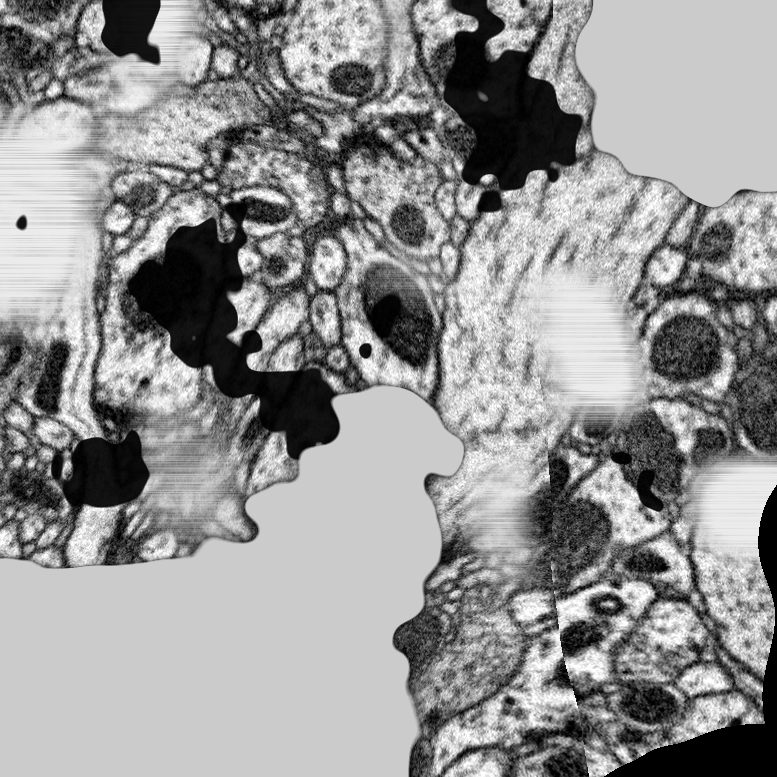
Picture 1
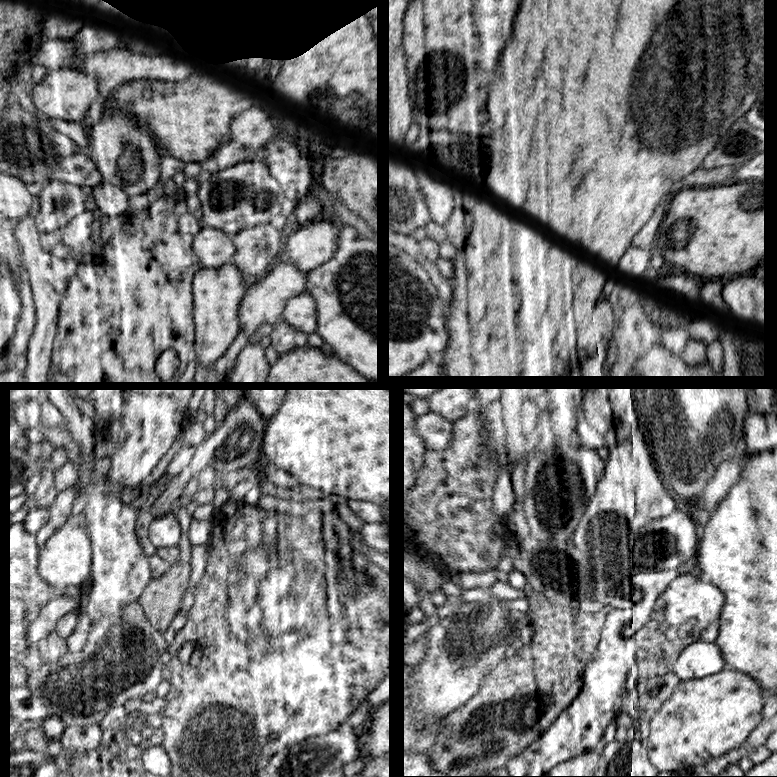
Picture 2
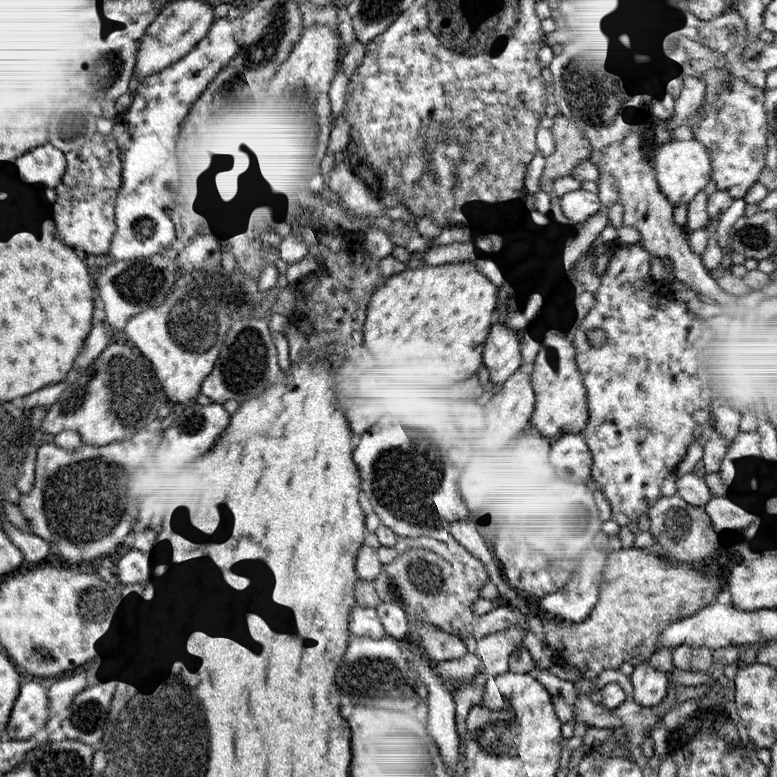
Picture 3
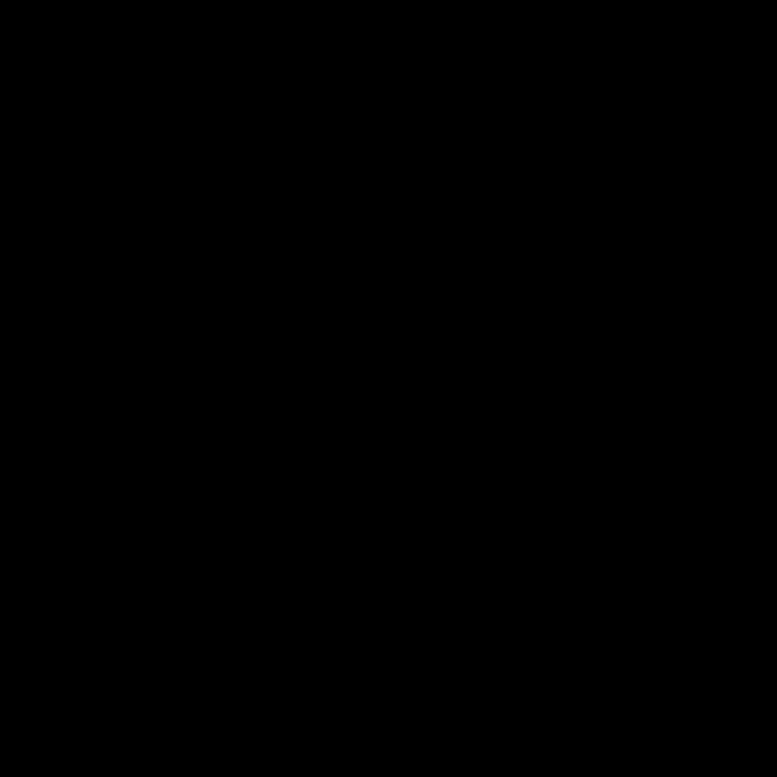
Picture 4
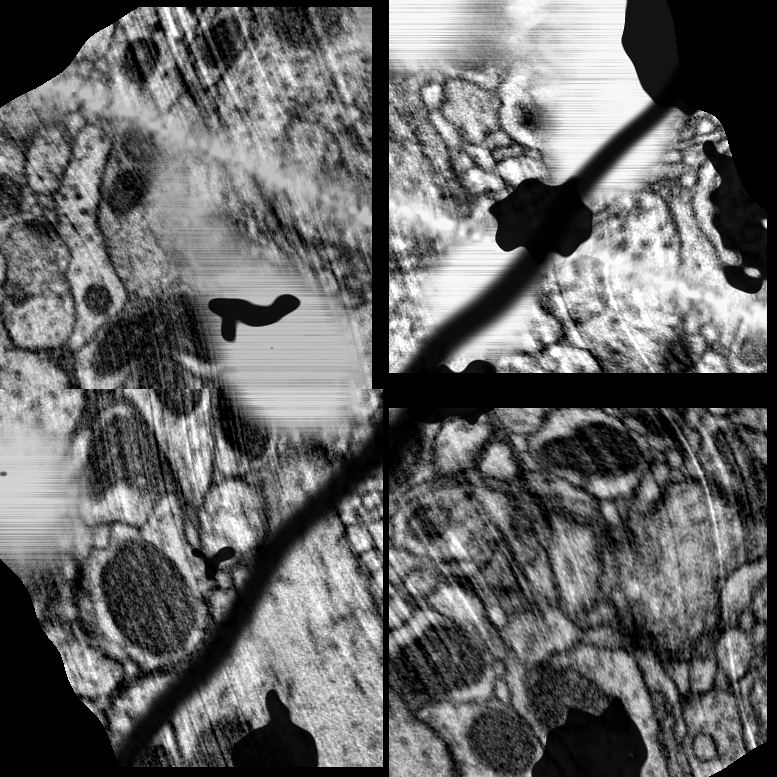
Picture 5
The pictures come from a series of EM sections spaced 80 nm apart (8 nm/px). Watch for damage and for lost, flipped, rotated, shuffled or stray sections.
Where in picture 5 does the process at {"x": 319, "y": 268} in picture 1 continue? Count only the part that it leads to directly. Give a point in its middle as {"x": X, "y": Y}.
{"x": 457, "y": 441}

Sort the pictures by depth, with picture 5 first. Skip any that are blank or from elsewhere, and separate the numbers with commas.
5, 2, 3, 1

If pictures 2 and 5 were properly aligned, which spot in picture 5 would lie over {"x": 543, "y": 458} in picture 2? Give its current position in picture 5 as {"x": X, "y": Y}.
{"x": 264, "y": 446}

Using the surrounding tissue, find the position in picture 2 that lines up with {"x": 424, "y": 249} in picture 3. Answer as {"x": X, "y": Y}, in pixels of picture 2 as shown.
{"x": 322, "y": 510}

